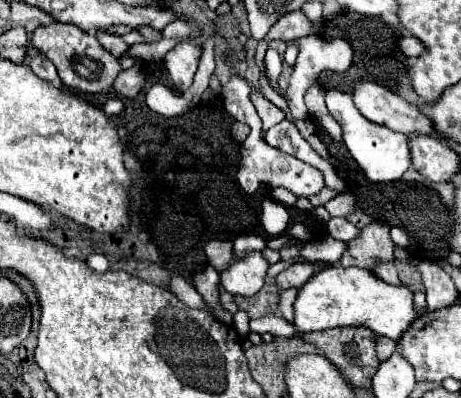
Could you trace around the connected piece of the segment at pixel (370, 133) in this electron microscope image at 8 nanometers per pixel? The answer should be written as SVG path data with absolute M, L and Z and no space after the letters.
M327 90L325 102L327 102L329 114L339 122L339 126L343 130L345 146L351 152L353 160L363 170L363 174L371 182L395 182L395 180L401 180L403 172L411 166L409 138L405 134L389 130L387 126L379 126L379 124L373 124L367 118L363 118L359 114L359 110L355 108L349 94L343 94L343 92L337 92L337 90Z

